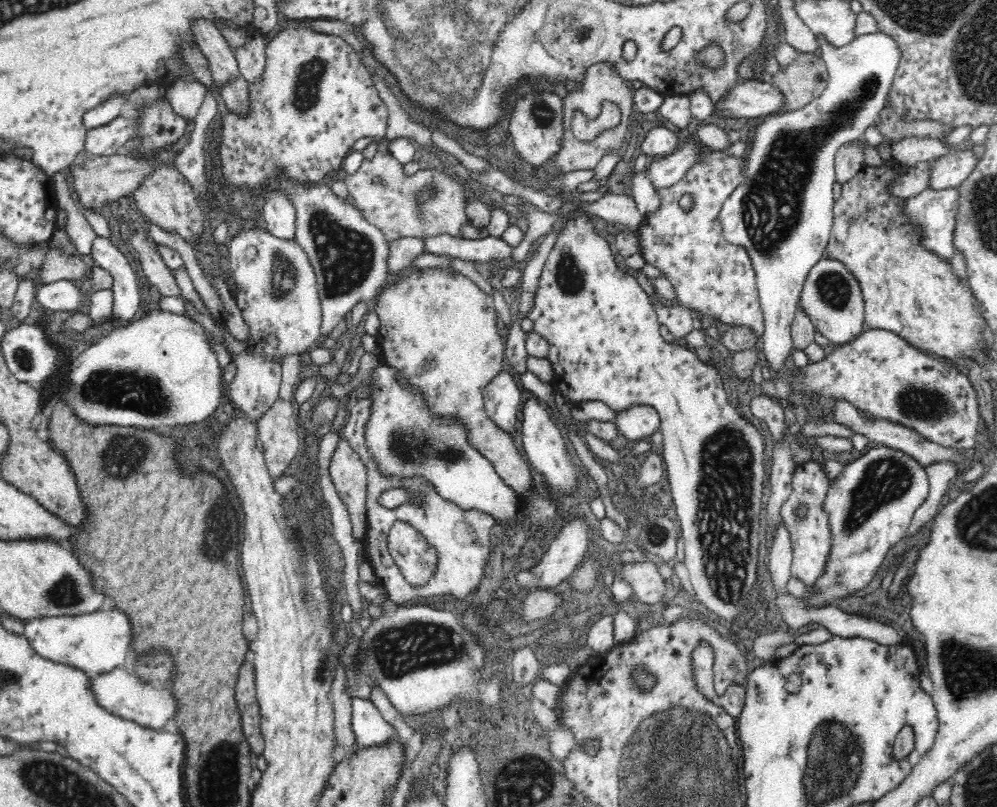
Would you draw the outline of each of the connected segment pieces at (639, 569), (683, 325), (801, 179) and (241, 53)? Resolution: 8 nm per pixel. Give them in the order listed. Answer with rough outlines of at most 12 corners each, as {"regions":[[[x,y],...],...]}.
{"regions":[[[654,560],[618,562],[621,574],[646,604],[660,602],[666,581]],[[649,298],[660,324],[673,338],[692,332],[694,312],[681,304],[666,307]],[[886,32],[816,39],[827,87],[756,126],[719,214],[778,374],[832,234],[835,154],[888,103]],[[248,37],[233,48],[249,85],[262,80],[268,37]]]}

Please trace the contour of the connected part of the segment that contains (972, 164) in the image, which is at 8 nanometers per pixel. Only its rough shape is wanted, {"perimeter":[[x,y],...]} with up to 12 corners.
{"perimeter":[[954,150],[934,166],[930,189],[959,188],[980,160]]}

